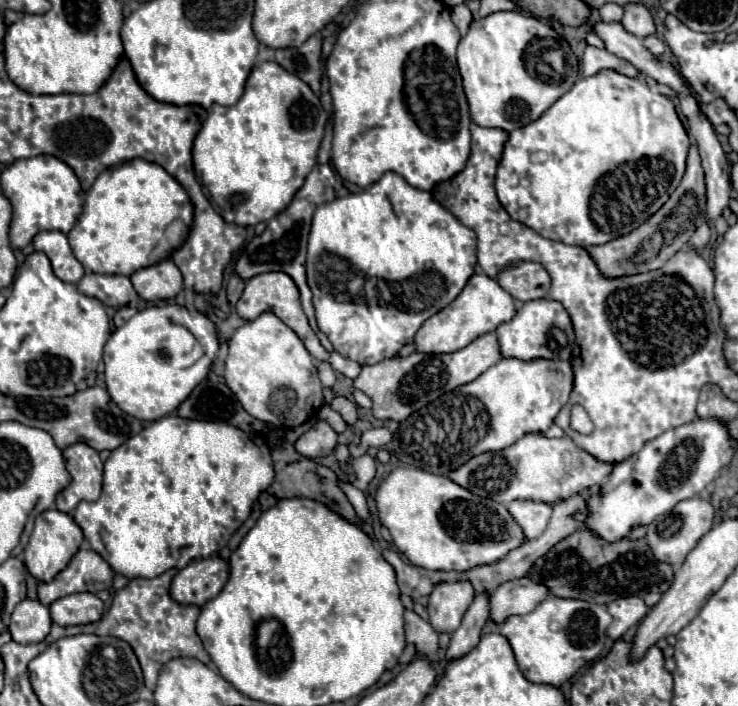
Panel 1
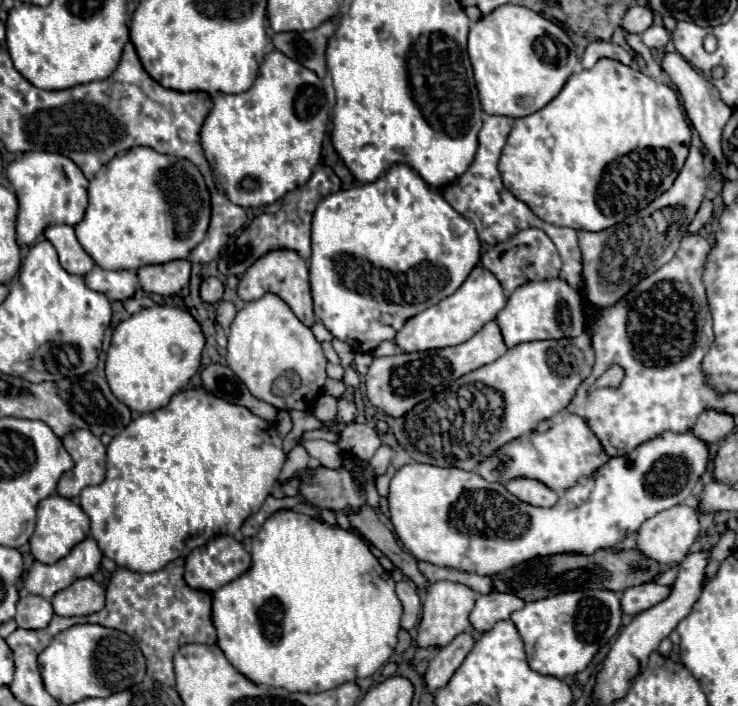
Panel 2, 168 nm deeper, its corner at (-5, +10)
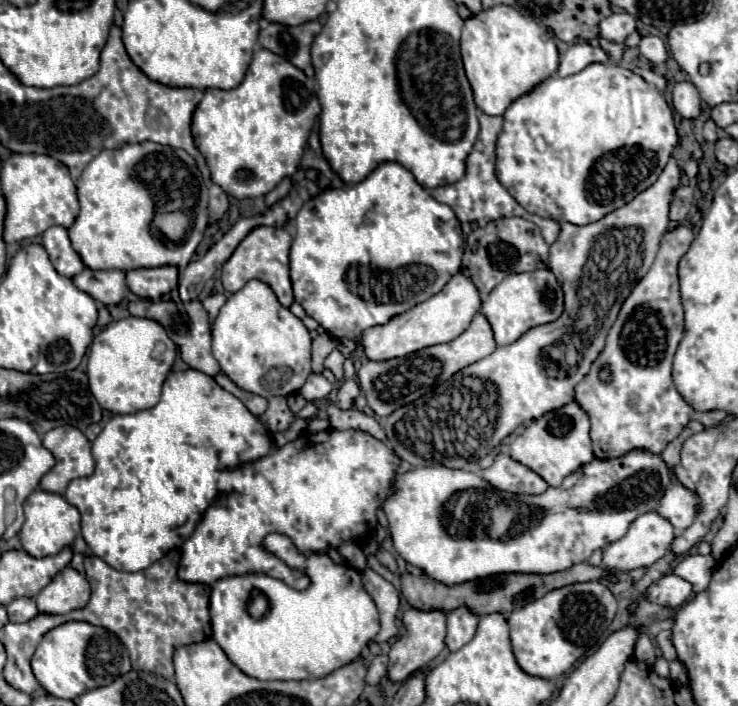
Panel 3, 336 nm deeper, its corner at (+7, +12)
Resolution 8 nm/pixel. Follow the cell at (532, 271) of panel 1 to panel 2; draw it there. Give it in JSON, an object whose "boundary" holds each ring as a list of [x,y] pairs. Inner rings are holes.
{"boundary":[[[528,228],[522,230],[518,234],[514,234],[508,242],[496,244],[494,248],[490,248],[484,258],[484,268],[488,268],[504,286],[504,290],[512,292],[518,286],[522,286],[524,282],[540,282],[540,280],[552,280],[558,276],[560,272],[560,256],[556,246],[552,244],[552,240],[538,228]]]}

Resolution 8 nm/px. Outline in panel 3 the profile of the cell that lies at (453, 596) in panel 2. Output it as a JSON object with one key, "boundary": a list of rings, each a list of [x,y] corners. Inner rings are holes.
{"boundary":[[[406,610],[402,616],[406,634],[398,638],[390,652],[388,652],[388,678],[392,682],[404,682],[410,678],[414,672],[424,668],[430,660],[434,660],[442,650],[444,650],[444,636],[446,636],[446,612],[442,610],[432,610],[432,612],[422,612],[422,610]]]}

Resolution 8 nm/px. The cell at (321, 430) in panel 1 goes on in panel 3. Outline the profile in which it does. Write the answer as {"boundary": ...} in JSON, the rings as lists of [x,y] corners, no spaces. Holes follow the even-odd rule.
{"boundary":[[[312,372],[306,380],[306,384],[300,388],[300,394],[308,400],[308,402],[314,402],[314,400],[324,400],[328,398],[332,390],[332,382],[328,382],[328,378],[324,374],[316,374]]]}

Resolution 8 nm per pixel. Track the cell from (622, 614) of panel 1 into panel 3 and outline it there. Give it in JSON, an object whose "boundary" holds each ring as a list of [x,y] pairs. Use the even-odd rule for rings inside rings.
{"boundary":[[[670,574],[670,576],[662,576],[658,582],[654,582],[650,588],[648,588],[648,598],[654,602],[654,604],[660,604],[660,606],[668,606],[672,610],[684,606],[690,598],[694,596],[694,590],[692,590],[692,584],[676,574]]]}

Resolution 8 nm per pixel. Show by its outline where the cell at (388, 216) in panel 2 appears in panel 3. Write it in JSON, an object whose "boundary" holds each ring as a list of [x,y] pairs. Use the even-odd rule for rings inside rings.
{"boundary":[[[384,162],[366,180],[354,186],[320,192],[296,214],[296,236],[290,248],[294,300],[334,338],[358,340],[360,330],[386,324],[392,316],[398,316],[438,294],[460,270],[462,248],[464,236],[454,212],[446,204],[436,202],[420,184],[416,184],[412,172],[402,164]]]}

